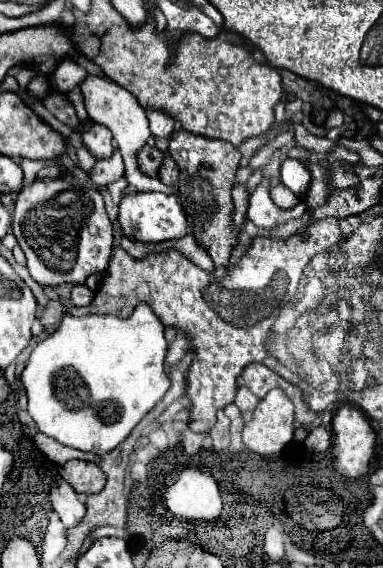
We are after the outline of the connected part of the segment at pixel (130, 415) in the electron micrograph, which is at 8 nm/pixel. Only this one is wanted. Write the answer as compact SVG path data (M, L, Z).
M139 304L127 320L117 316L63 318L61 326L33 348L29 364L21 374L29 396L27 410L39 432L83 452L107 454L117 448L169 390L169 378L163 372L167 352L163 330L161 320L151 314L147 304Z

